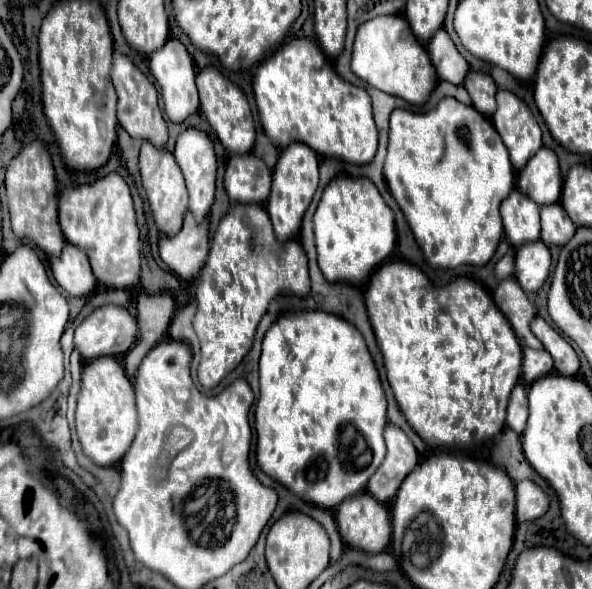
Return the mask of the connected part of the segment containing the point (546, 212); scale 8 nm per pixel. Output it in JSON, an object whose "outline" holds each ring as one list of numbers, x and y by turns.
{"outline":[[560,204,542,206,540,216,542,216,540,240,546,246,564,246,566,242,570,242,570,238,576,232,576,226,574,226,574,222,570,222,570,218,566,216,566,212,562,210]]}

